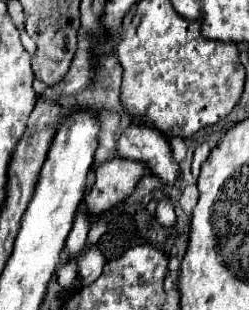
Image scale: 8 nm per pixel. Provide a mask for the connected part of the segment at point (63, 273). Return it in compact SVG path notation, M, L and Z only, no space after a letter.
M67 262L65 266L61 266L57 270L57 282L61 288L69 288L75 278L77 278L77 264L75 262Z

